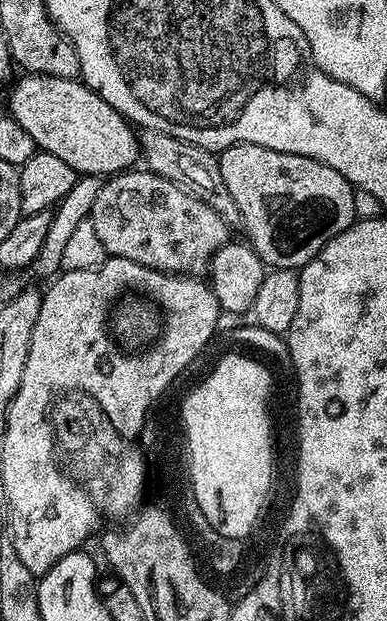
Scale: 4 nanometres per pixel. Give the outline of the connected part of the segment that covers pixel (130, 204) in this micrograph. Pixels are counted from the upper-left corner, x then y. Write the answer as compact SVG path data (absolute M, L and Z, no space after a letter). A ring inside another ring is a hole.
M129 169L105 178L98 197L94 197L90 218L105 252L111 258L129 259L138 265L174 275L203 276L216 250L230 239L230 224L211 205L197 195L191 195L174 181L147 169Z

